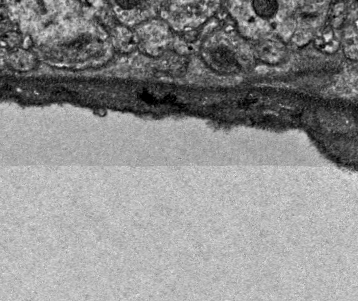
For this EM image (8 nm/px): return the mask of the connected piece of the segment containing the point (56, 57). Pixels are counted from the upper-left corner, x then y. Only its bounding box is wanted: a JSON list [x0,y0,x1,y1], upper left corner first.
[31,20,117,70]

